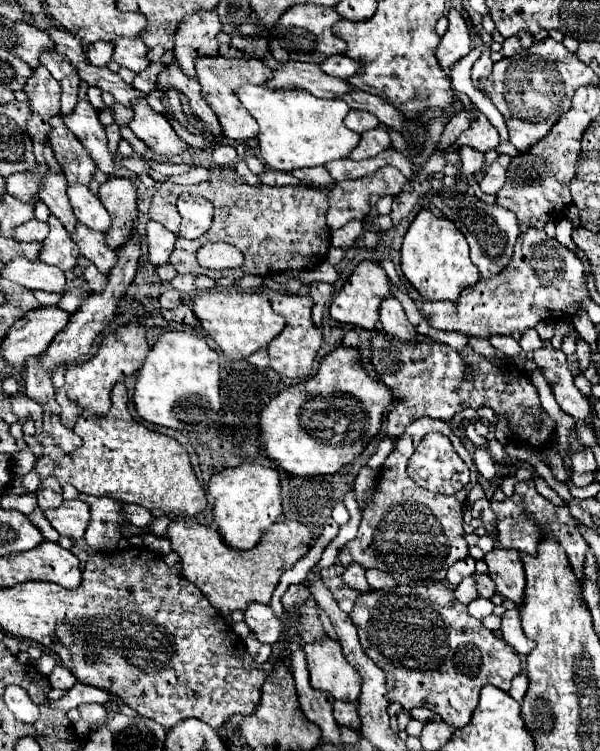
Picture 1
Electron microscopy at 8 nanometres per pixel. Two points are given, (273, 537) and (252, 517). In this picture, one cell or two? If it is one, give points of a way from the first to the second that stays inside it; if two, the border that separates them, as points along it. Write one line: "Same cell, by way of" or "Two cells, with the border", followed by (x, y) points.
Two cells, with the border (213, 524), (217, 527), (224, 544), (227, 544), (234, 550), (249, 550), (256, 546), (261, 535), (270, 526), (283, 519)

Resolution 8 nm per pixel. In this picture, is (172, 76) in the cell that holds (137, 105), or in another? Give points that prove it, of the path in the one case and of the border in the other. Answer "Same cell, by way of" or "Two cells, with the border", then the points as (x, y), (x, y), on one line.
Two cells, with the border (145, 98), (156, 112), (163, 114), (168, 119), (176, 134), (189, 147)

